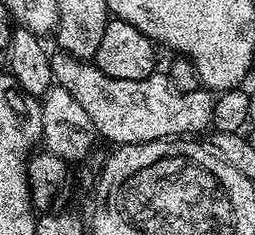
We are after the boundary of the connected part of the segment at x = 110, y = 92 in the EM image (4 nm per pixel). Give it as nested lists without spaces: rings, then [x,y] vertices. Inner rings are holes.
[[[58,54],[51,59],[50,65],[54,71],[55,81],[68,90],[80,105],[84,106],[85,113],[92,118],[97,135],[102,140],[111,140],[111,145],[121,146],[124,144],[147,144],[157,140],[171,138],[186,138],[190,132],[205,133],[212,125],[214,113],[215,93],[199,86],[191,92],[181,92],[172,86],[169,75],[155,74],[143,80],[125,80],[124,78],[108,78],[104,70],[100,70],[89,60],[78,60],[74,56]]]

